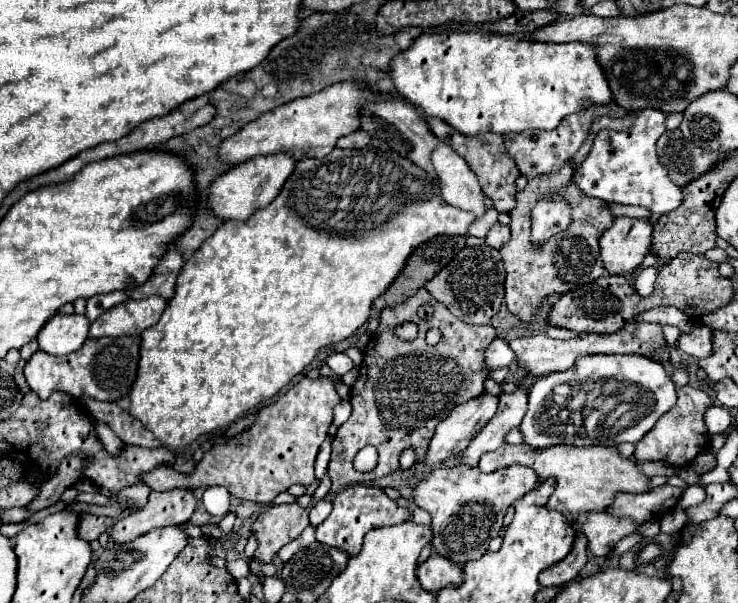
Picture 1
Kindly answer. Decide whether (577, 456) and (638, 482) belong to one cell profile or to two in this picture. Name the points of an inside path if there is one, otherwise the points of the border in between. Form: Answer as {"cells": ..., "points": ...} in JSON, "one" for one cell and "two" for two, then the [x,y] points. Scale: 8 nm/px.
{"cells":"one","points":[[586,462]]}

